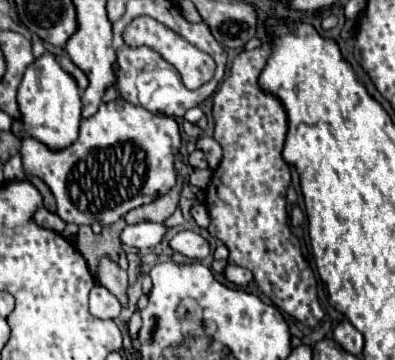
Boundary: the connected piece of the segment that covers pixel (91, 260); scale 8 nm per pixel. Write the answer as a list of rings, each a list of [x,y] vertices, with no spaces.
[[[123,218],[115,224],[111,224],[111,226],[105,226],[101,234],[93,234],[93,230],[89,226],[79,226],[77,248],[85,256],[93,274],[95,274],[95,268],[97,268],[97,260],[103,254],[109,254],[111,260],[115,260],[121,268],[127,268],[125,250],[123,250],[121,240],[119,240],[119,234],[121,234],[123,228],[125,228]]]

